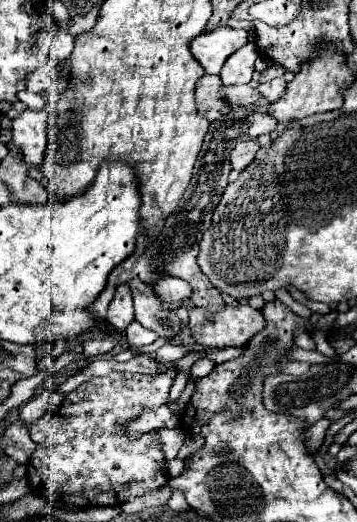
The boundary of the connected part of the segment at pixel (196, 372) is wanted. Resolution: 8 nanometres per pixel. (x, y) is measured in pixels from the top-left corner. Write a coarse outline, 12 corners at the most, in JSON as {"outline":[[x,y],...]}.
{"outline":[[204,357],[190,367],[192,377],[210,375],[216,363]]}

